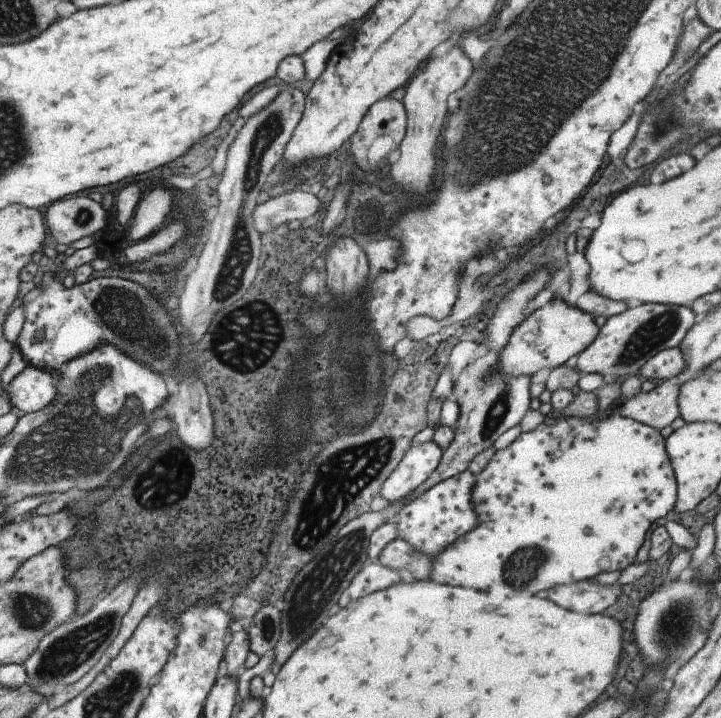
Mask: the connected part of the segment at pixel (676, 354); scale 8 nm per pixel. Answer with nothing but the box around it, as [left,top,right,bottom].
[638,347,686,382]

